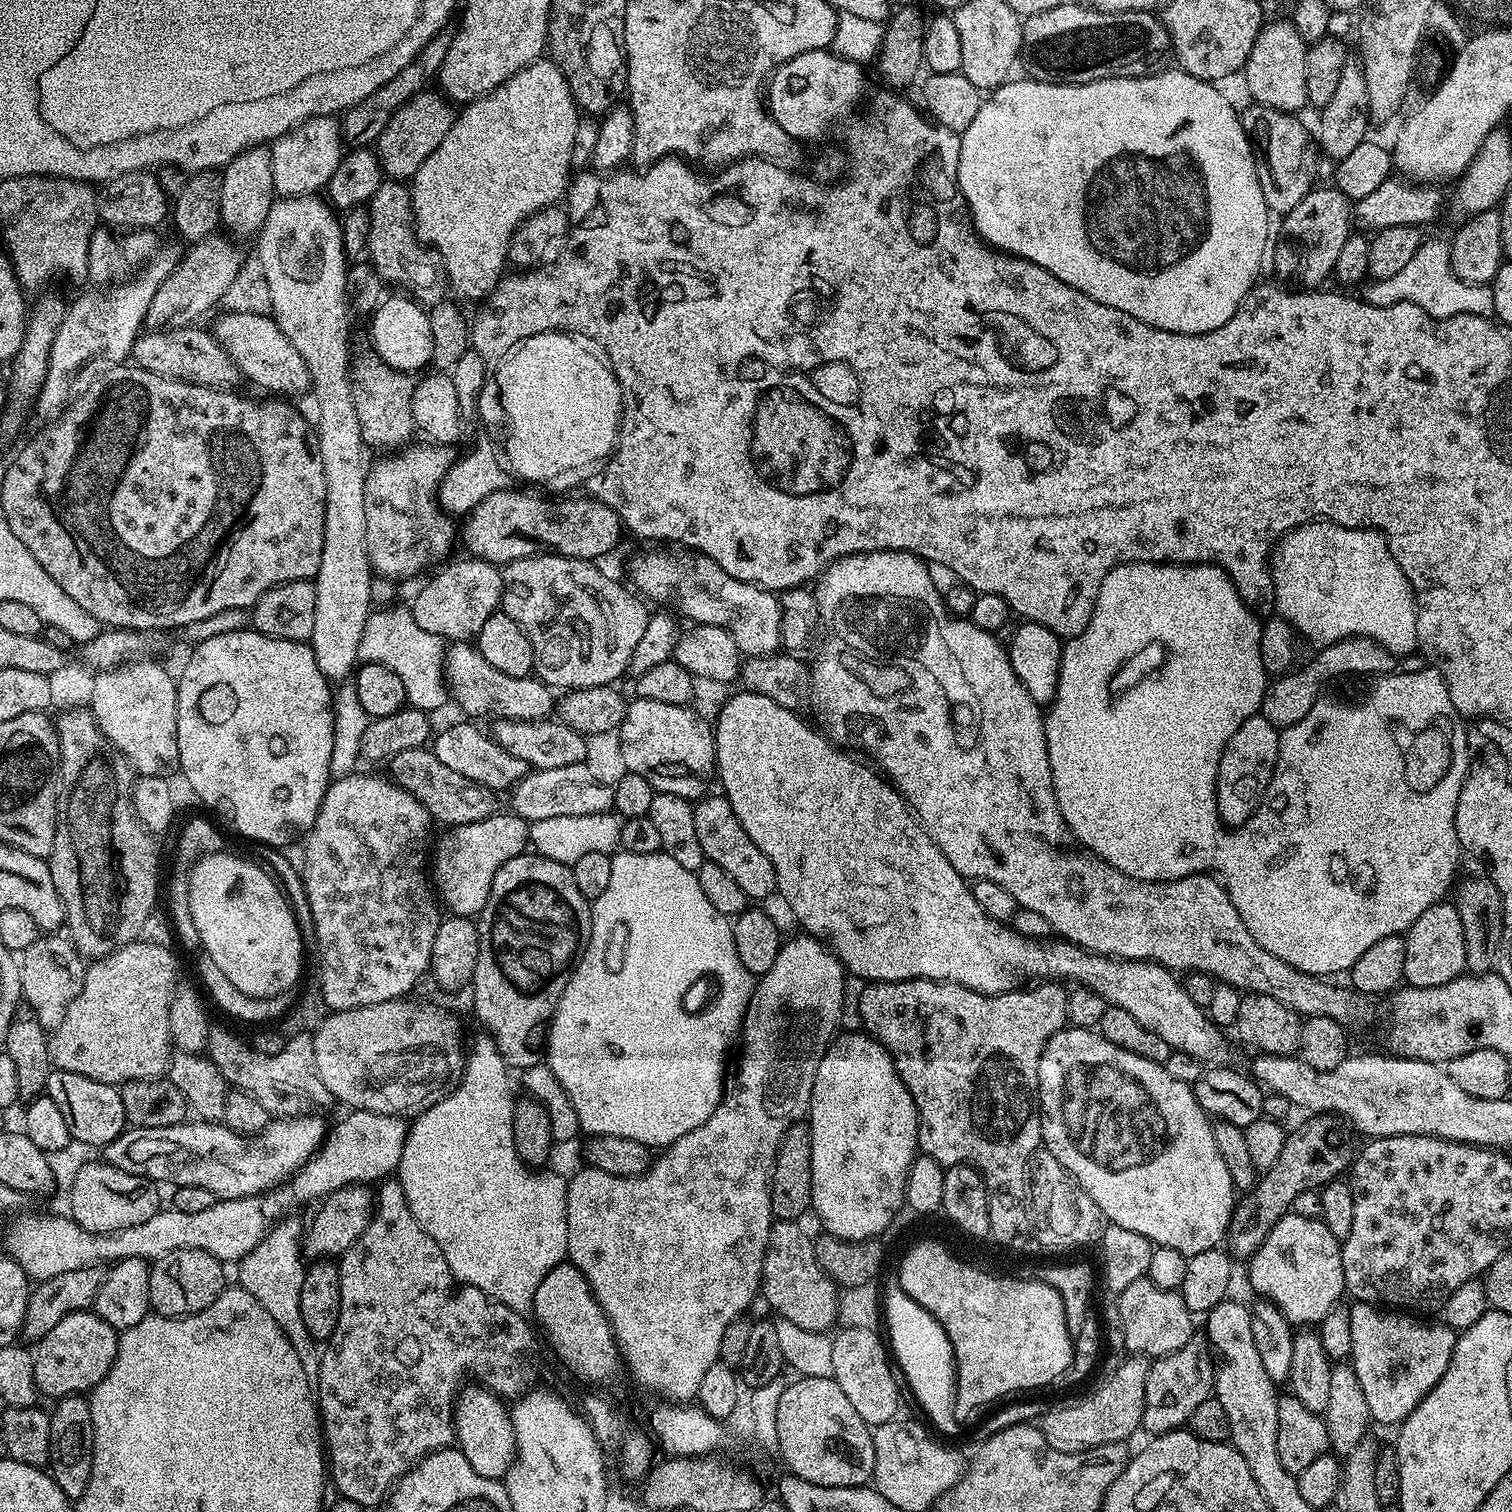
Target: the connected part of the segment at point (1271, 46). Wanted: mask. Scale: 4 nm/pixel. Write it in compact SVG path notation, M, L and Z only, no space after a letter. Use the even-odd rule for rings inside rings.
M1290 22L1284 24L1265 23L1261 28L1258 38L1248 55L1248 63L1242 69L1242 77L1248 83L1248 92L1255 103L1264 104L1267 108L1273 108L1279 112L1289 114L1299 113L1300 107L1308 104L1308 91L1306 90L1306 58L1308 57L1309 45L1304 43L1302 34Z

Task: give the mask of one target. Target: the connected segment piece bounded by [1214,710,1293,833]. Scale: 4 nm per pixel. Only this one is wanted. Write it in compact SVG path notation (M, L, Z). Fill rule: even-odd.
M1254 710L1250 718L1242 722L1230 736L1230 742L1223 746L1219 760L1219 771L1214 774L1216 782L1215 809L1217 817L1225 829L1236 833L1242 826L1250 826L1255 814L1270 794L1270 782L1274 774L1278 774L1285 755L1282 735L1292 724L1272 722L1268 714L1260 714Z

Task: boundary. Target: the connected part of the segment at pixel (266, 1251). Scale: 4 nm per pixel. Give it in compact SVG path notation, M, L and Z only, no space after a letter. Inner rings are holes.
M291 1216L279 1221L258 1246L237 1263L237 1283L239 1287L254 1295L255 1300L263 1306L270 1318L277 1322L279 1328L290 1339L290 1344L294 1347L295 1354L298 1355L302 1370L305 1371L306 1380L313 1392L316 1392L321 1372L320 1357L322 1354L317 1341L309 1334L305 1322L301 1320L301 1306L298 1304L307 1269L302 1255L304 1224L297 1218Z

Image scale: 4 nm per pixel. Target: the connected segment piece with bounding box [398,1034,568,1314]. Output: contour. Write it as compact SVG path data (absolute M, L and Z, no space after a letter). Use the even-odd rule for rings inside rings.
M481 1034L476 1041L471 1041L470 1051L466 1056L464 1066L464 1077L460 1080L457 1091L452 1092L443 1100L438 1102L435 1108L427 1108L425 1112L419 1113L411 1121L410 1131L406 1138L406 1146L402 1150L402 1159L398 1169L398 1179L402 1190L406 1194L408 1209L418 1218L422 1230L438 1242L438 1250L446 1258L454 1278L462 1284L469 1284L478 1290L482 1290L487 1296L502 1301L510 1306L510 1310L521 1314L531 1313L534 1296L538 1286L554 1266L565 1263L568 1255L568 1223L566 1222L566 1198L568 1197L568 1180L562 1178L556 1172L549 1170L529 1170L518 1158L518 1150L514 1146L514 1126L512 1125L512 1110L514 1107L514 1095L512 1096L512 1084L508 1081L510 1066L500 1055L498 1046L493 1042L492 1037Z

